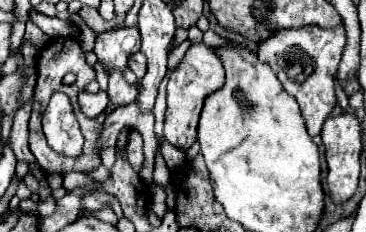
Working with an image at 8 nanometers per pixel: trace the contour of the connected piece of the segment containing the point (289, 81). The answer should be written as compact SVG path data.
M308 26L304 30L280 30L280 34L272 34L268 42L258 46L258 60L266 62L282 82L284 90L296 98L310 136L320 134L324 120L336 106L332 76L338 70L344 46L344 26L336 26L332 30L320 30L318 26Z

